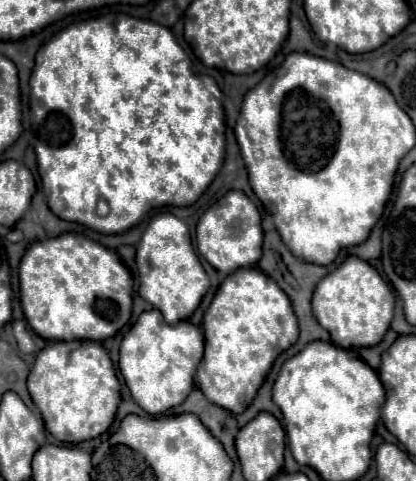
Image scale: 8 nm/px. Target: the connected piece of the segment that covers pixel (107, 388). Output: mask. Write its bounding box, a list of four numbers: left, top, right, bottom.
[27,341,121,443]

